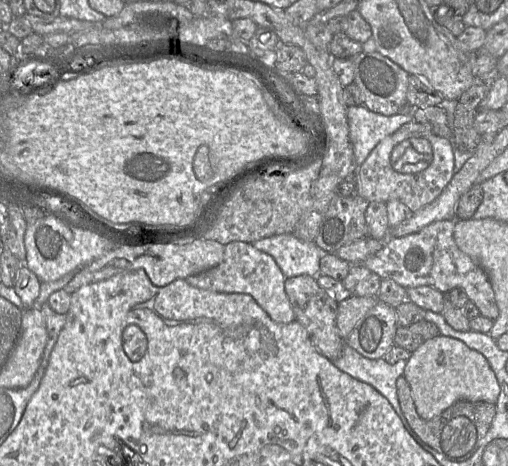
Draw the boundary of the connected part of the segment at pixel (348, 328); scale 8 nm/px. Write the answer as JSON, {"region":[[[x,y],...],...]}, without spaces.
{"region":[[[354,296],[338,303],[336,326],[340,336],[346,340],[353,328],[378,303],[377,296]]]}

